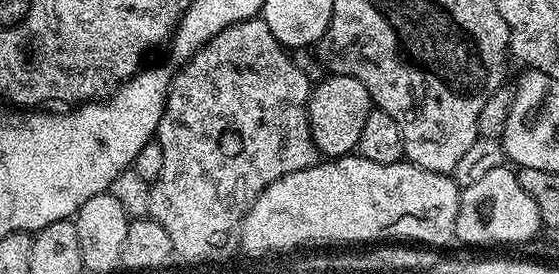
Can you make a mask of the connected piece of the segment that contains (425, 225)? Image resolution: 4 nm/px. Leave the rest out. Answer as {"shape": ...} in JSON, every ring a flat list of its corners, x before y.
{"shape":[[356,153,342,155,332,161,318,161,312,167,299,169,295,173,287,173,283,177,279,177,274,183,267,185,267,189,263,189,263,193,259,193,259,197,249,206,249,212,245,214,245,218,241,221,239,243,242,243,253,257,264,257,275,245,297,243,305,249,309,247,309,243,343,243,346,239,368,241,373,235,405,235,409,240,418,239,419,237,432,237,435,240,433,247,441,249,444,243,450,242,452,244,454,242,453,219,459,217,462,188,457,187,457,183,453,178,452,174,431,173,423,170,422,167,416,167,415,164,408,161,392,163,391,165,379,165,379,161,367,161]]}

